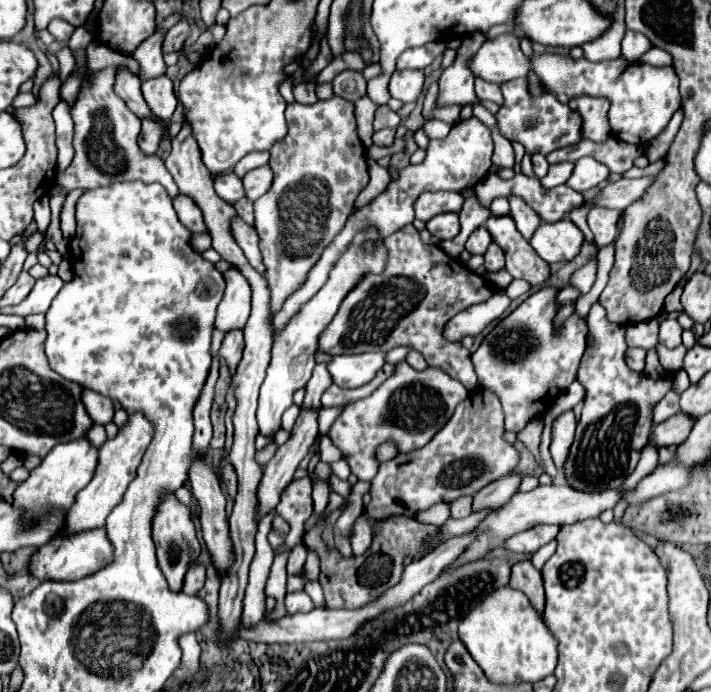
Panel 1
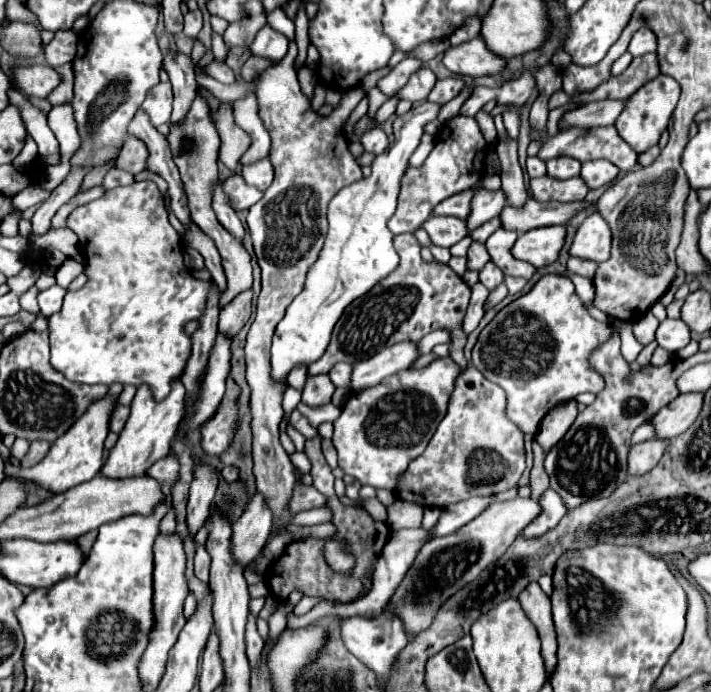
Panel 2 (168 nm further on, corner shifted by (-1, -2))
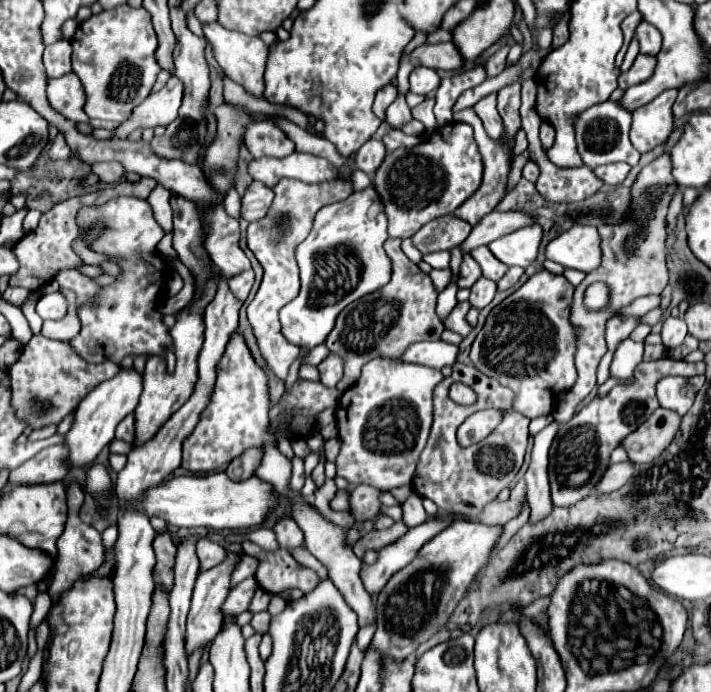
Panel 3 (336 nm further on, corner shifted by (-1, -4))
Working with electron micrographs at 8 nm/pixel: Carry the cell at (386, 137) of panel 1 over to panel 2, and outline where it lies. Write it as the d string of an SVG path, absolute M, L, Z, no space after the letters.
M377 127L377 129L371 129L367 131L363 137L361 137L361 145L367 153L373 153L373 155L379 155L387 149L389 141L387 141L387 135Z

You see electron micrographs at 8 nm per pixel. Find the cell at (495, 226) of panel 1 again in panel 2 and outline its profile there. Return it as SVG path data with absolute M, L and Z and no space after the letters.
M497 229L487 241L485 241L485 247L487 247L487 253L491 257L491 261L505 273L505 275L513 275L513 277L525 277L525 279L531 279L531 275L535 273L535 267L525 263L525 261L519 261L511 255L511 247L517 239L517 233L513 231L505 231L505 229Z

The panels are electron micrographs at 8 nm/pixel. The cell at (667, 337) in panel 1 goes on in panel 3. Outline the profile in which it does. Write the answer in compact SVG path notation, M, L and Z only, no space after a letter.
M667 317L663 321L663 329L661 329L661 339L663 339L663 345L667 349L675 349L683 343L687 335L687 325L681 317Z

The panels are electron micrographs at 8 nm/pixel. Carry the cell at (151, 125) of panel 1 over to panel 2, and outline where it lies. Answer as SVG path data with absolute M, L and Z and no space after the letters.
M129 135L125 139L125 145L123 145L117 161L115 161L115 167L117 169L125 169L125 171L137 175L137 173L141 173L145 169L145 161L147 161L147 147L145 147L145 143L141 143L137 137Z

